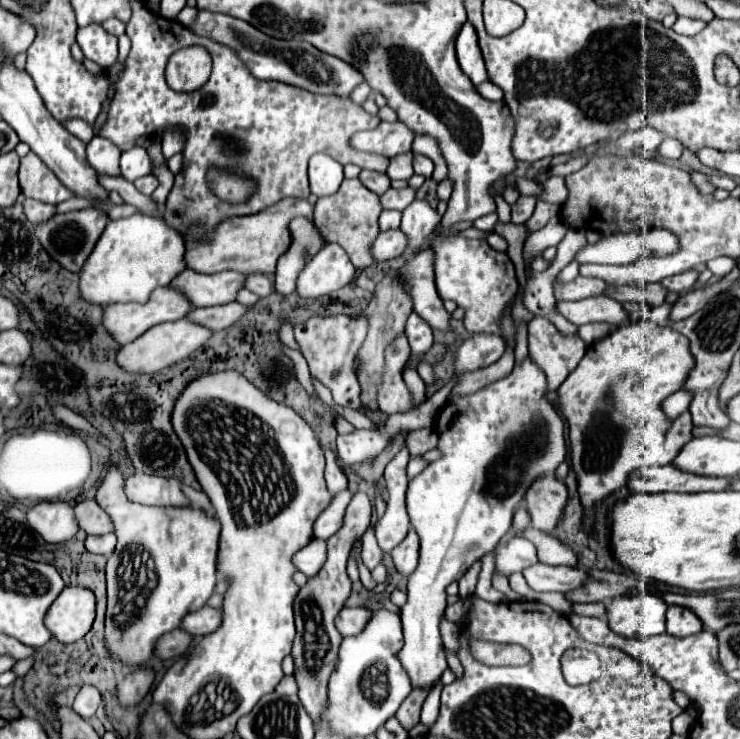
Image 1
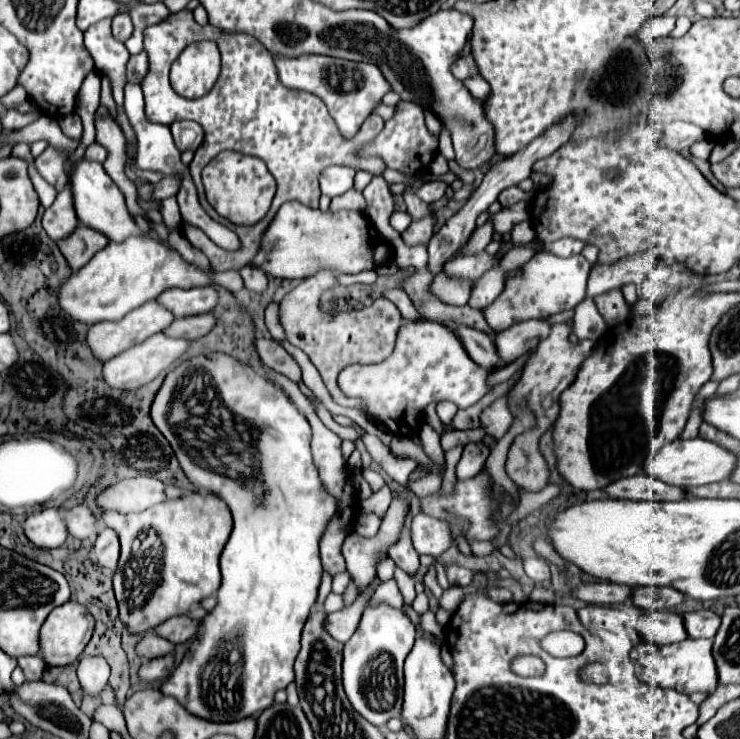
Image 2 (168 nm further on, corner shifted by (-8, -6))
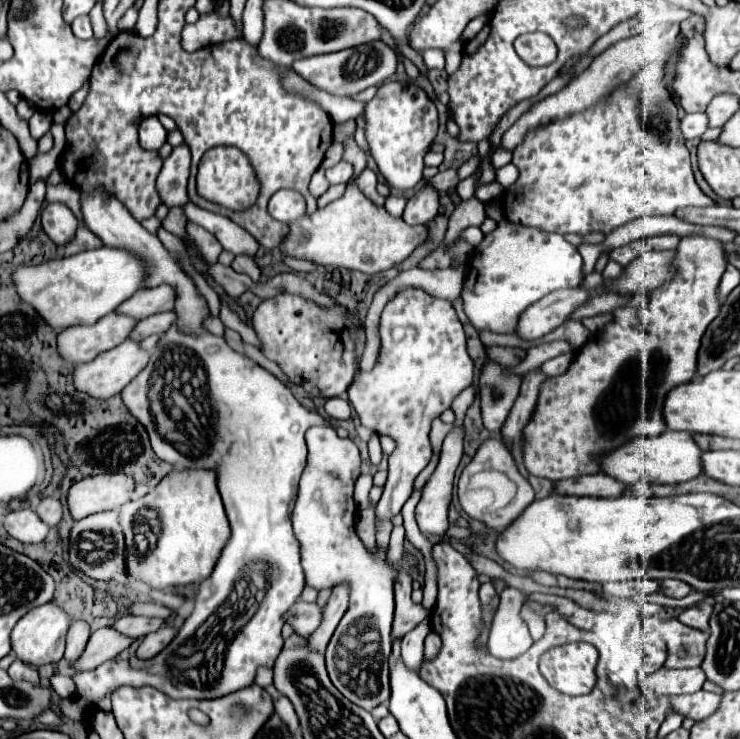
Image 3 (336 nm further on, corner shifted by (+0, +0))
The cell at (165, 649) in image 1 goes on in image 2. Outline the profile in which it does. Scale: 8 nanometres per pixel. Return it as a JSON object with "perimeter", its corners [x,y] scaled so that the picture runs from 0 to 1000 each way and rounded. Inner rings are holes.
{"perimeter":[[[211,857],[195,859],[192,867],[189,867],[186,876],[184,876],[186,886],[189,886],[192,892],[197,892],[197,894],[211,892],[211,889],[222,889],[222,886],[227,886],[227,884],[235,884],[235,878],[238,878],[235,870],[230,870],[227,865],[216,862],[216,859],[211,859]]]}

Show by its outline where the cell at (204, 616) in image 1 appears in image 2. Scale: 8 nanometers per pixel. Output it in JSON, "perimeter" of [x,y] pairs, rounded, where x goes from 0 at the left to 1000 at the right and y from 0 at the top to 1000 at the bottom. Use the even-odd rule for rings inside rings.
{"perimeter":[[[249,832],[249,835],[232,835],[232,840],[222,840],[222,846],[211,851],[211,857],[232,870],[251,870],[254,865],[265,862],[268,851],[270,851],[270,840]]]}

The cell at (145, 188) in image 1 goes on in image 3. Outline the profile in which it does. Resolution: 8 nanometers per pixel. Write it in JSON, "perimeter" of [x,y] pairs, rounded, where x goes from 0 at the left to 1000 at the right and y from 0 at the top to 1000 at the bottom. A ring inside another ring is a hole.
{"perimeter":[[[246,194],[232,202],[214,237],[214,261],[224,280],[246,280],[257,272],[251,261],[254,237],[257,237],[257,202],[251,194]]]}

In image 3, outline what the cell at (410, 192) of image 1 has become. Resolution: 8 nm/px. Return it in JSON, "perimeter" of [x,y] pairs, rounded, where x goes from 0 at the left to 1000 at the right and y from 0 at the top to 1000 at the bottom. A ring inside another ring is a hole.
{"perimeter":[[[603,229],[603,231],[595,231],[592,237],[586,237],[578,248],[584,248],[595,261],[603,261],[605,256],[614,256],[619,250],[619,231],[616,229]]]}

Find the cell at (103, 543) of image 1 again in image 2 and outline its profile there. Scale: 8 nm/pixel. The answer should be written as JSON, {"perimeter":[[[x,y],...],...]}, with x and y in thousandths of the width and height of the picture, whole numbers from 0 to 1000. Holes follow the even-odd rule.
{"perimeter":[[[138,716],[130,735],[127,735],[127,756],[130,756],[130,762],[135,767],[157,773],[159,751],[162,751],[162,735],[159,735],[157,721],[151,716]]]}

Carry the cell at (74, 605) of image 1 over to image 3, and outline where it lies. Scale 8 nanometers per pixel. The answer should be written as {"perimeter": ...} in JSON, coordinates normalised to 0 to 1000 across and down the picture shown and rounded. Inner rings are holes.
{"perimeter":[[[59,816],[43,827],[38,827],[16,851],[14,857],[14,870],[16,881],[22,889],[38,900],[54,903],[65,897],[78,897],[86,889],[86,873],[89,873],[89,854],[92,854],[92,840],[97,840],[81,821],[73,816]]]}

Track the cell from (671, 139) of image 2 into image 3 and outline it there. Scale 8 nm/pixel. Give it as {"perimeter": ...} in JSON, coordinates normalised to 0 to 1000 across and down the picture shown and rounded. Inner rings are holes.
{"perimeter":[[[930,153],[922,161],[919,175],[924,180],[924,188],[943,188],[957,175],[957,156],[954,153]]]}

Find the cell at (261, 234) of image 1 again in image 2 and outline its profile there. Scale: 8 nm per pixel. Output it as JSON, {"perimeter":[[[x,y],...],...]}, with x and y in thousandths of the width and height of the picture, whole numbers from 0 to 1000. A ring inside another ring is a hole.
{"perimeter":[[[389,272],[376,283],[373,294],[354,315],[351,337],[335,359],[354,364],[365,375],[411,378],[435,361],[454,364],[459,369],[486,369],[508,364],[524,350],[524,329],[508,315],[500,296],[489,288],[438,288],[403,272]]]}

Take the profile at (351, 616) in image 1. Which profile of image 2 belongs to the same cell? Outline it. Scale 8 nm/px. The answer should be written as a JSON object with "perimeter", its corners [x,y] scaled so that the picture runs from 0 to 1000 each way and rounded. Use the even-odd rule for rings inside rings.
{"perimeter":[[[503,797],[492,800],[484,808],[484,813],[476,816],[473,821],[465,821],[465,824],[443,832],[443,854],[449,857],[449,862],[454,862],[459,870],[468,870],[478,859],[481,848],[486,846],[489,827],[492,827],[492,819],[497,816],[500,805],[503,805]]]}

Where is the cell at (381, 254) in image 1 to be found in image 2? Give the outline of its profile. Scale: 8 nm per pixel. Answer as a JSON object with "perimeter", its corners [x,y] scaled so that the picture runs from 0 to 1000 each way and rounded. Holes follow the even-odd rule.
{"perimeter":[[[578,294],[578,299],[559,299],[559,302],[554,302],[554,307],[543,315],[543,326],[551,334],[578,332],[584,318],[586,318],[586,294]]]}

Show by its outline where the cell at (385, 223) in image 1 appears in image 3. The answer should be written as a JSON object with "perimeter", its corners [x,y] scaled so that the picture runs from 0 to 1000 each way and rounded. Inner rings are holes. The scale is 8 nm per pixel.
{"perimeter":[[[527,264],[527,267],[522,267],[522,277],[519,280],[522,280],[522,286],[527,291],[541,294],[543,286],[546,286],[546,280],[549,280],[549,269],[546,267],[535,267],[535,264]]]}

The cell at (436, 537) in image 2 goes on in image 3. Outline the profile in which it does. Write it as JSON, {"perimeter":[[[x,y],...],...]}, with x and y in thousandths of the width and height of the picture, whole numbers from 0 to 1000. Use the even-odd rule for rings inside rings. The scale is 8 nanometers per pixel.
{"perimeter":[[[611,578],[611,583],[603,589],[600,594],[600,602],[597,602],[597,616],[595,616],[595,624],[586,635],[586,640],[581,643],[581,648],[576,651],[573,662],[570,662],[570,673],[562,683],[562,705],[565,705],[565,713],[568,719],[576,719],[576,721],[586,721],[586,724],[600,724],[603,716],[605,716],[605,686],[611,681],[611,659],[614,659],[614,640],[616,640],[616,632],[622,627],[622,618],[627,613],[627,605],[624,605],[624,591],[622,589],[627,586],[624,578]]]}

